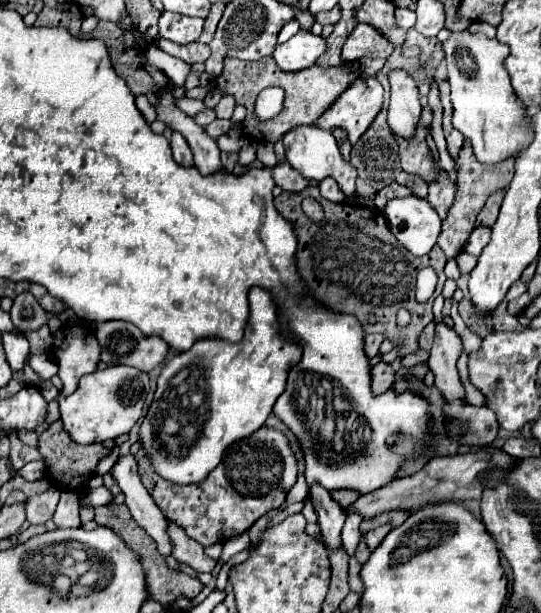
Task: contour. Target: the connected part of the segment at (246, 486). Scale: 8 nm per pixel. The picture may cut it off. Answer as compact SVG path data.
M267 426L233 442L225 450L221 464L199 484L179 486L161 478L145 452L139 454L137 464L141 482L149 490L155 504L173 524L181 526L185 534L201 546L227 542L229 538L249 530L263 514L285 502L287 492L297 480L297 458L287 436Z

